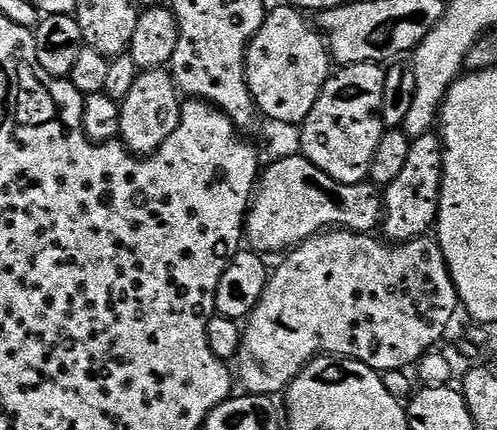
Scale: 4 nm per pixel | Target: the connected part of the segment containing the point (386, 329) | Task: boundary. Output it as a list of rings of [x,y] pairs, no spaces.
[[[333,229],[313,235],[307,241],[301,242],[300,245],[296,245],[294,249],[290,250],[286,257],[287,261],[281,262],[276,269],[274,266],[273,272],[268,276],[265,295],[261,299],[261,303],[253,310],[251,316],[246,318],[243,329],[243,346],[239,348],[239,354],[235,356],[233,362],[234,368],[237,370],[238,384],[240,381],[247,393],[282,394],[290,385],[291,380],[317,355],[351,357],[354,361],[360,361],[370,369],[375,369],[380,375],[388,375],[387,373],[393,372],[394,369],[407,369],[410,365],[412,368],[426,353],[432,352],[438,346],[435,344],[442,339],[443,332],[450,327],[451,320],[455,317],[455,309],[460,308],[459,292],[455,290],[445,255],[441,251],[438,240],[427,235],[414,237],[411,241],[388,243],[375,235],[351,233],[347,229]]]

